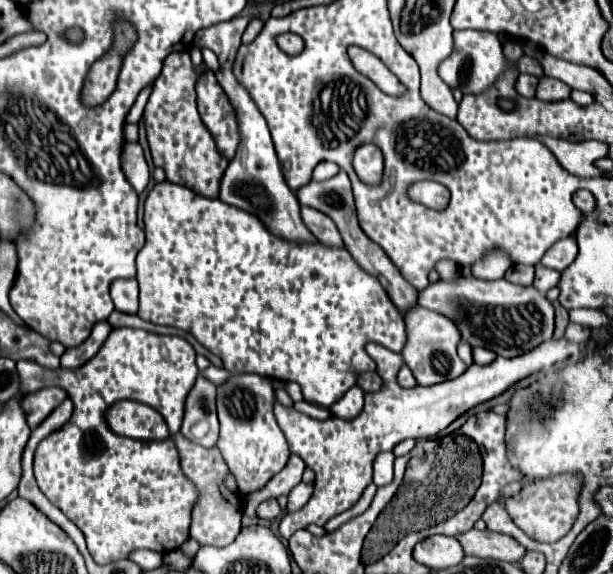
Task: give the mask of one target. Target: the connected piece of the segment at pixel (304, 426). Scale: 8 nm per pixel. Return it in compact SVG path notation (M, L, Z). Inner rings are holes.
M566 338L548 340L548 342L542 342L536 350L530 350L528 354L522 354L516 358L498 356L494 362L486 366L472 364L462 376L442 384L434 384L428 388L422 388L422 386L402 388L396 382L396 374L404 366L402 354L390 352L384 346L370 342L366 346L366 352L374 358L378 366L376 372L384 378L384 390L376 394L366 394L364 410L356 418L344 420L338 416L330 416L328 420L314 420L306 414L300 414L296 408L282 406L276 400L274 416L290 444L290 452L300 456L304 464L316 472L312 498L302 510L282 516L278 526L280 534L284 538L290 538L300 528L308 528L310 524L324 526L330 518L350 510L360 500L364 488L372 484L372 472L374 472L372 466L374 466L374 458L380 452L394 450L394 446L406 438L414 438L414 440L438 438L438 434L444 428L448 428L458 416L462 416L470 408L504 394L516 382L544 370L546 366L552 366L560 360L570 358L572 354L580 352L582 346L584 344L570 342Z

